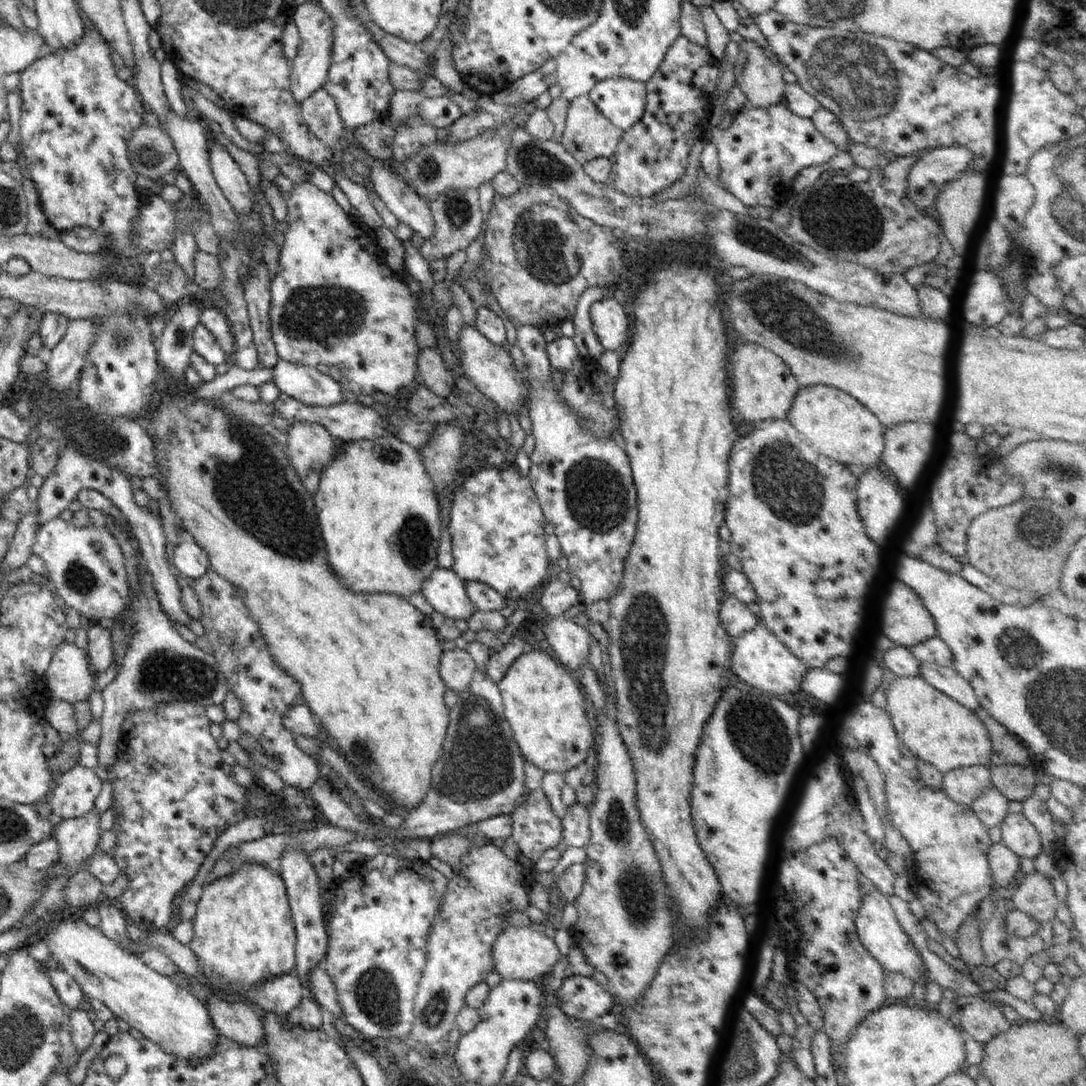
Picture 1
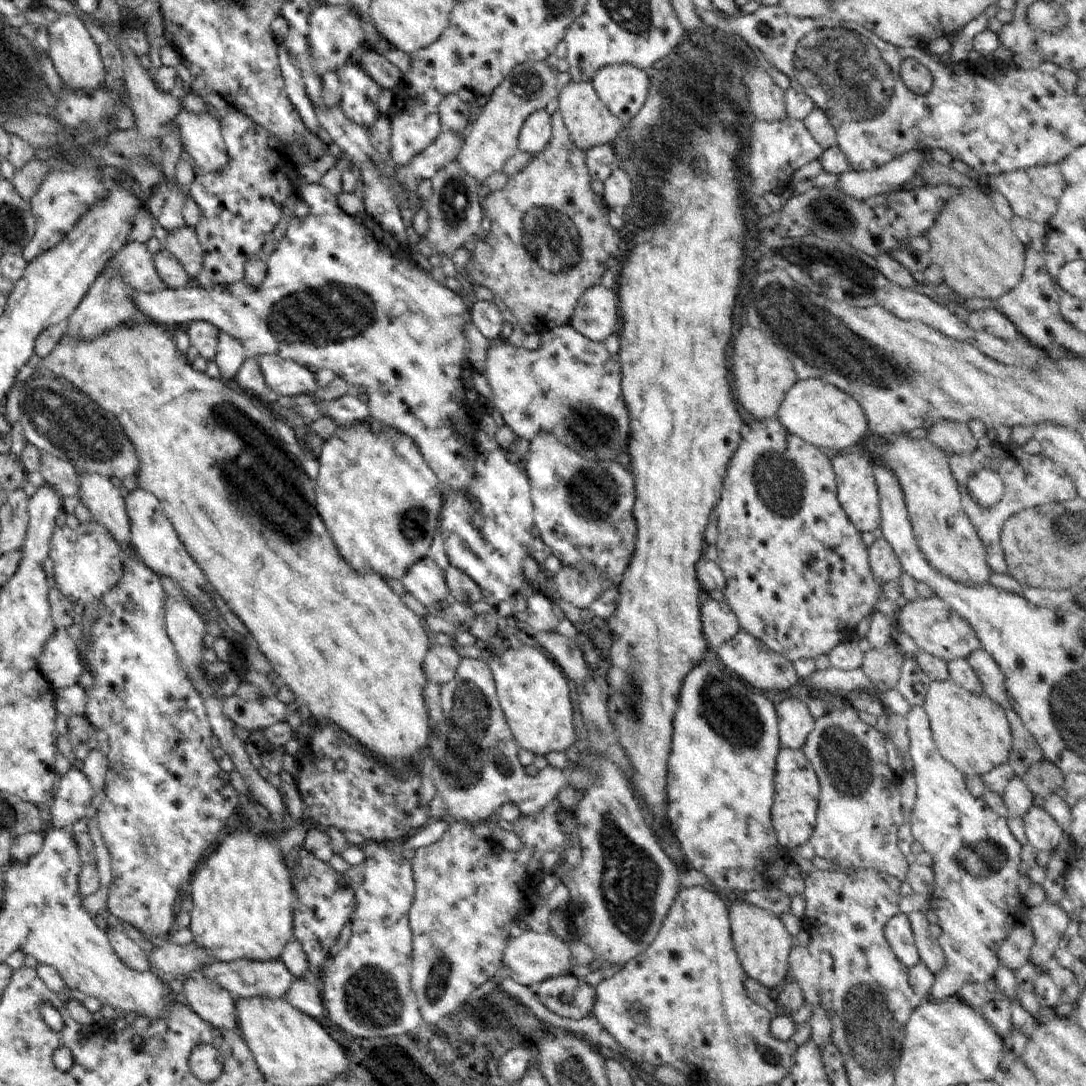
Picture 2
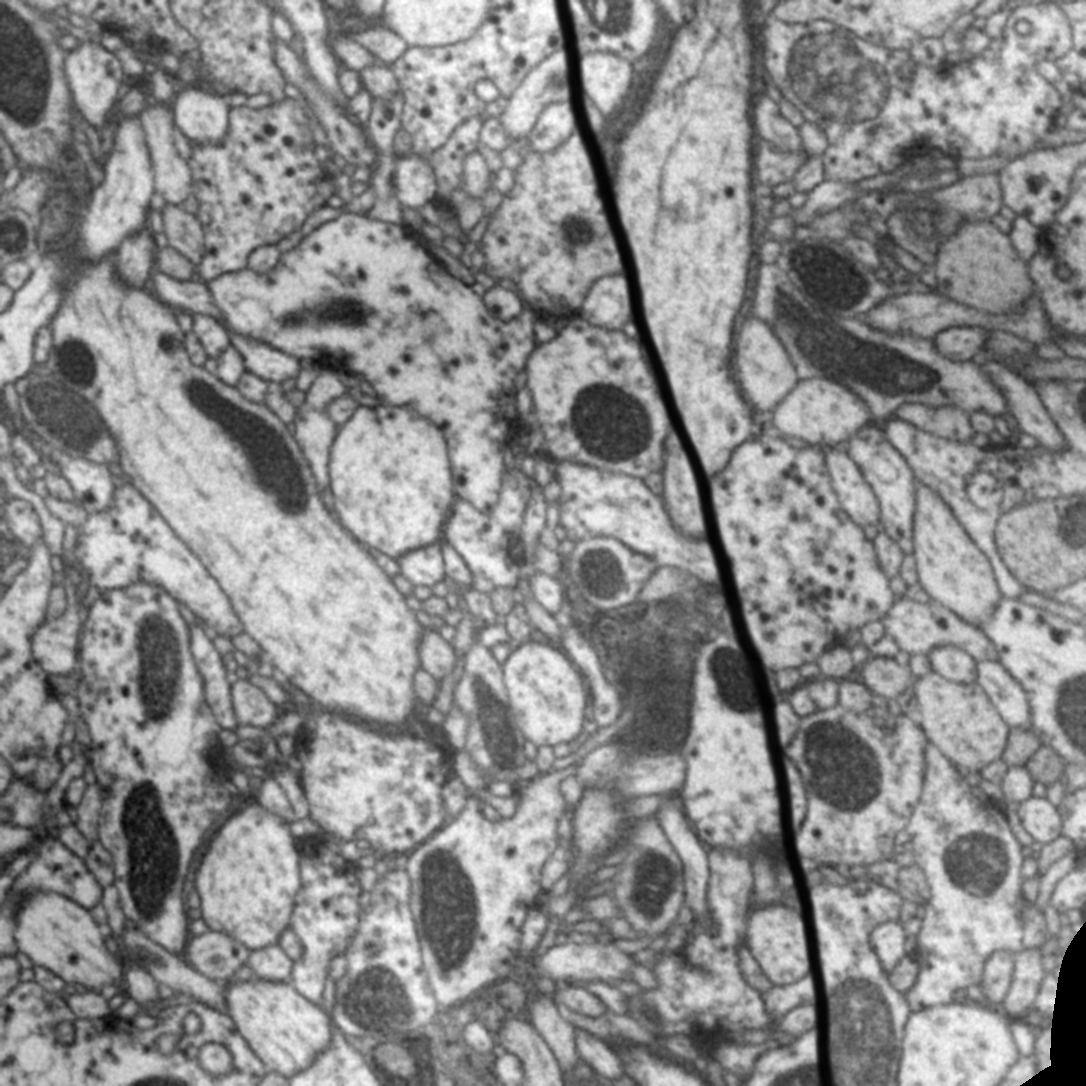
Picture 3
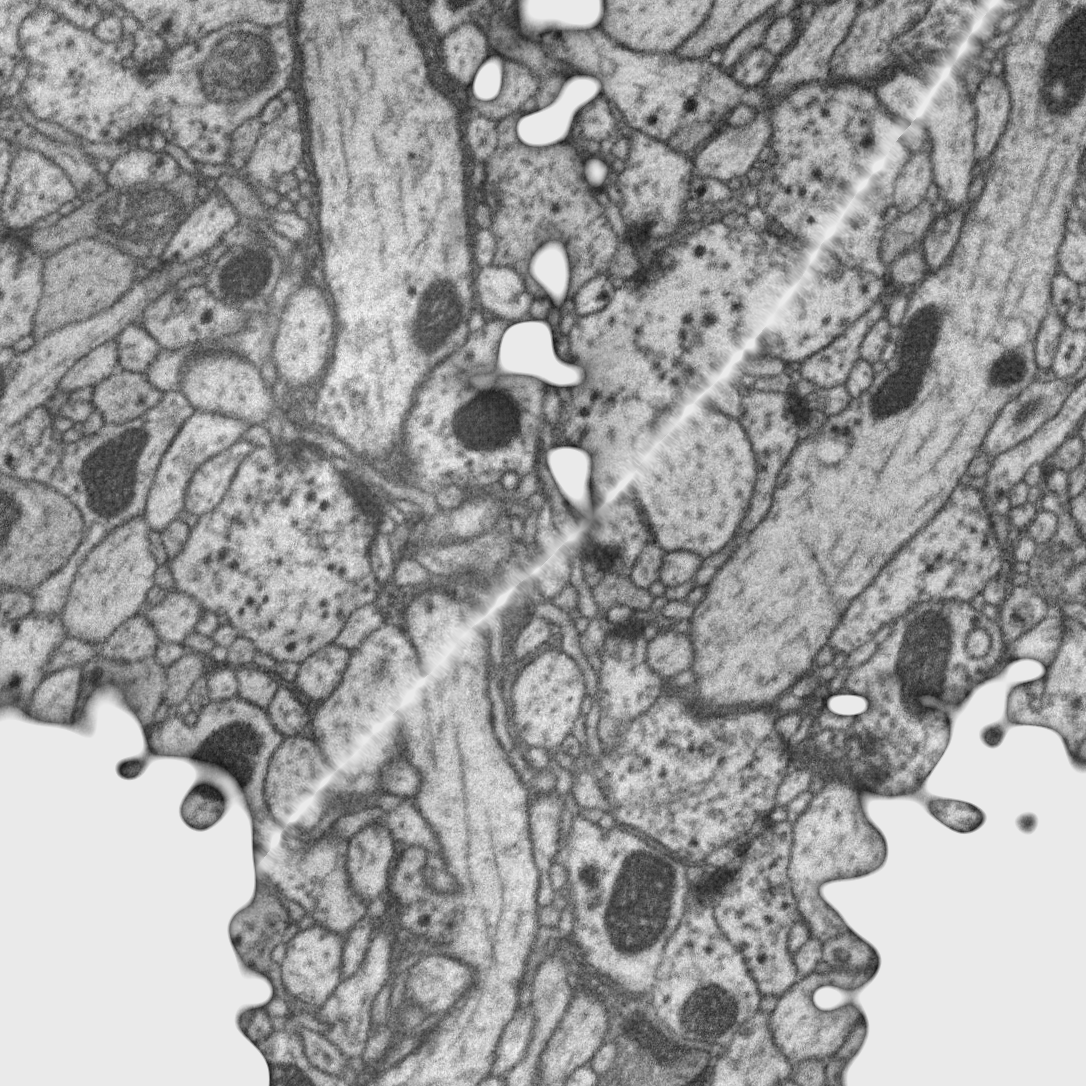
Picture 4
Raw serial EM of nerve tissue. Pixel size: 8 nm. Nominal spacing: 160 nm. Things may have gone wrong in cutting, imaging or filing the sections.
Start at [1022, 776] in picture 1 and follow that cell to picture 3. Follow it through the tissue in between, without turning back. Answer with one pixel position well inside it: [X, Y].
[1046, 767]

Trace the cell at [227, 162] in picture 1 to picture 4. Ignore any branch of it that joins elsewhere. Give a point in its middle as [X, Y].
[905, 96]

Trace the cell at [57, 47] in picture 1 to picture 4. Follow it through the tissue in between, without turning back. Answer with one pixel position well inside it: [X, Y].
[992, 103]

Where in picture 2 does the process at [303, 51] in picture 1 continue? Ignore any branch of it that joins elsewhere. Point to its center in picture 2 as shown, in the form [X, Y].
[334, 32]

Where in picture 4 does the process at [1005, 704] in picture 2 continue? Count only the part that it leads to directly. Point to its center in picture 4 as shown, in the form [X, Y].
[51, 710]

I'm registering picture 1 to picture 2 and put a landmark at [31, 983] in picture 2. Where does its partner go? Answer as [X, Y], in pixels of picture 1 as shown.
[35, 984]

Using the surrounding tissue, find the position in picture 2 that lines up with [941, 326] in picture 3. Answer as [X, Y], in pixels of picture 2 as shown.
[951, 324]

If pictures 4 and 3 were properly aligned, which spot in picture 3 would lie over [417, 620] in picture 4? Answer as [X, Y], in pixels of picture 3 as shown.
[692, 620]

